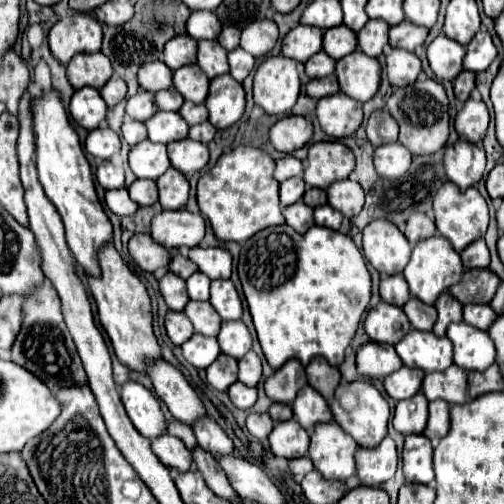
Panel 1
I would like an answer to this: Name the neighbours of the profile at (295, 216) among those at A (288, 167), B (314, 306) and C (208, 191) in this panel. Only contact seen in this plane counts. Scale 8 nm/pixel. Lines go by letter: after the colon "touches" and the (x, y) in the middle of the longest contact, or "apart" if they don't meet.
A: apart
B: touches (297, 232)
C: touches (283, 215)

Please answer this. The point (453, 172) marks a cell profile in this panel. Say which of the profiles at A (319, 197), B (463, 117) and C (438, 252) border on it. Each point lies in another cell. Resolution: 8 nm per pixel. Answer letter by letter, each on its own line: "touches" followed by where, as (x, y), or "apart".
A: apart
B: touches (469, 141)
C: apart

